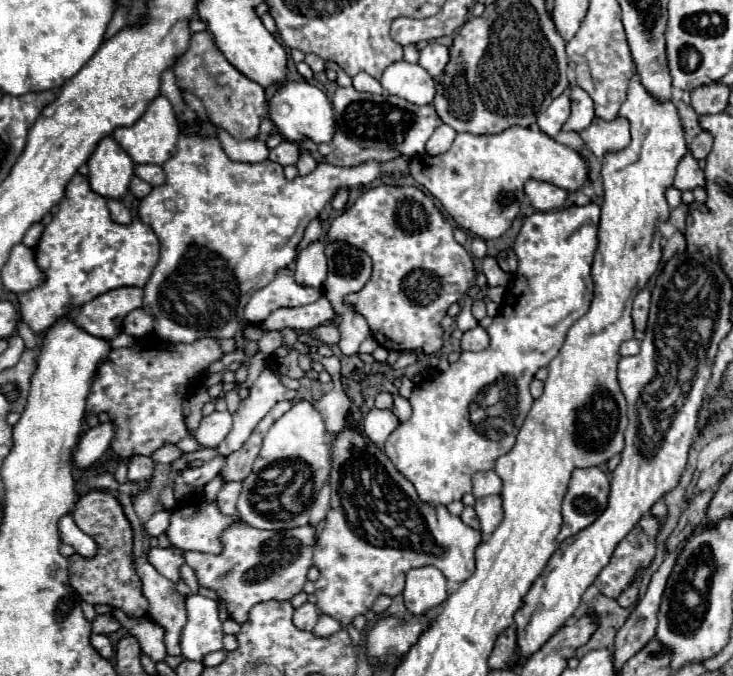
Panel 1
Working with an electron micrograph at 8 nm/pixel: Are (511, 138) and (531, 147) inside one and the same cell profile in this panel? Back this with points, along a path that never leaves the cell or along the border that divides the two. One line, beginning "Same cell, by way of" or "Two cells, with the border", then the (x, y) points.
Same cell, by way of (521, 143)

